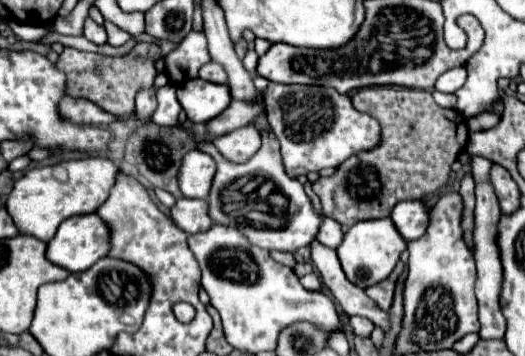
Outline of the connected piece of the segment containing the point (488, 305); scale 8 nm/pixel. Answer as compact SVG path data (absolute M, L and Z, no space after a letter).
M471 156L471 174L475 180L475 196L477 196L477 206L475 206L475 262L477 262L477 284L475 284L475 294L479 300L479 322L481 330L479 336L483 340L489 338L503 338L505 336L505 318L499 308L499 286L501 286L501 266L499 266L499 250L495 246L495 226L501 218L499 202L495 196L495 190L489 182L489 170L493 162L481 156Z

